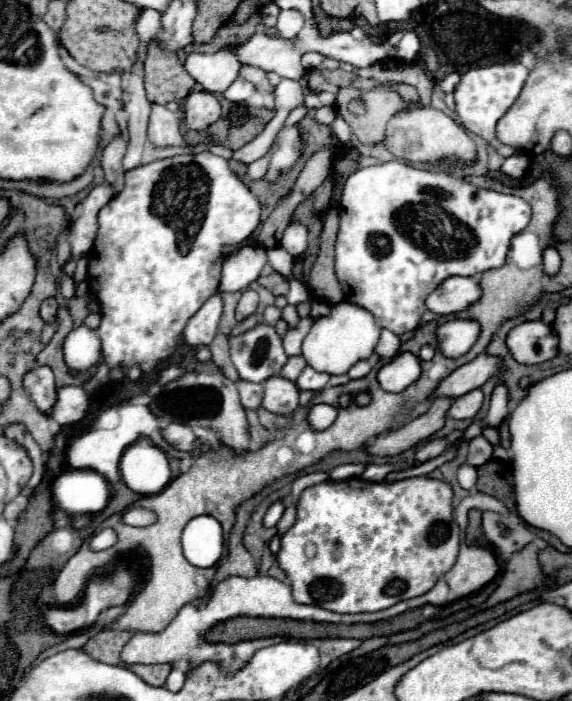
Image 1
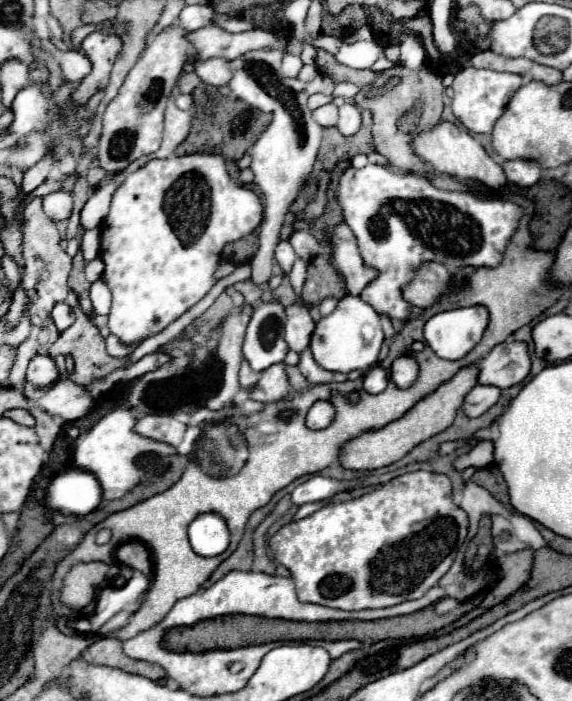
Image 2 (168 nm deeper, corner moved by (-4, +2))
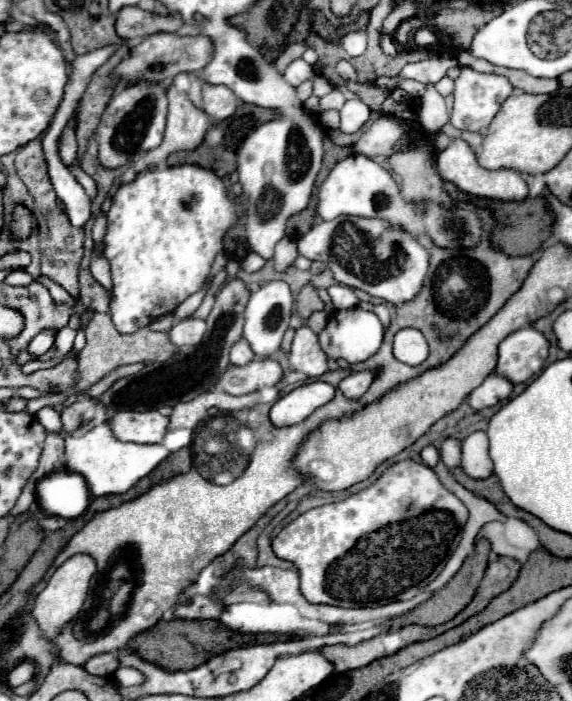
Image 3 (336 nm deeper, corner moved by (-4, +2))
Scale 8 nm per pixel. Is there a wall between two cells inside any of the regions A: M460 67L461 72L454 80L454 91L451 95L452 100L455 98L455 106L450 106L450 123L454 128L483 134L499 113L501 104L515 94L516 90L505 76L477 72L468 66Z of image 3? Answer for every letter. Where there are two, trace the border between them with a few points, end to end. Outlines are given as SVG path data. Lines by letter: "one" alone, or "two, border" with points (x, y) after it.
A: one

